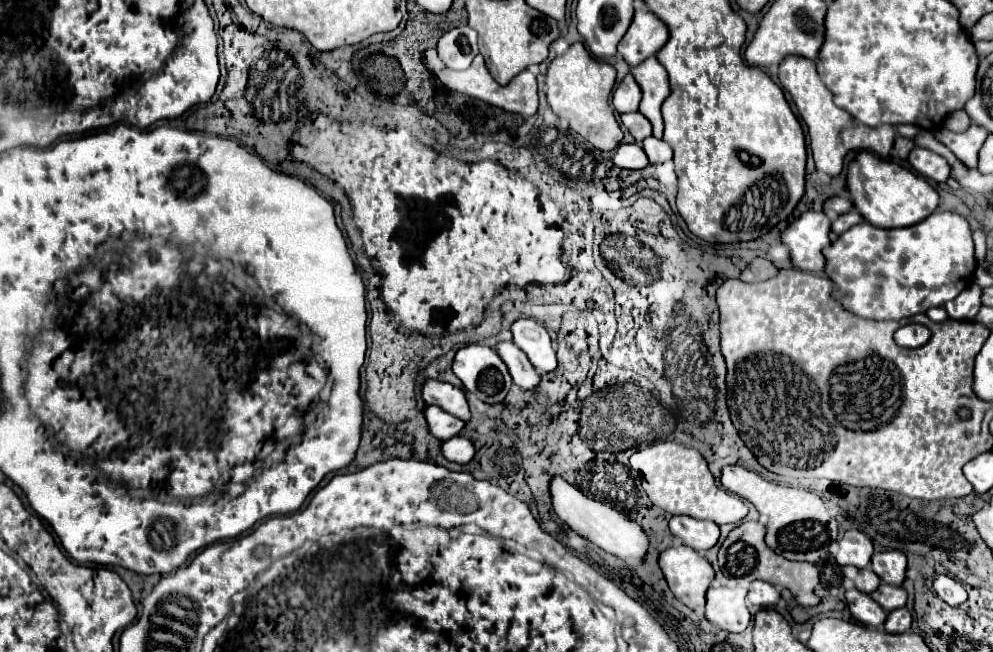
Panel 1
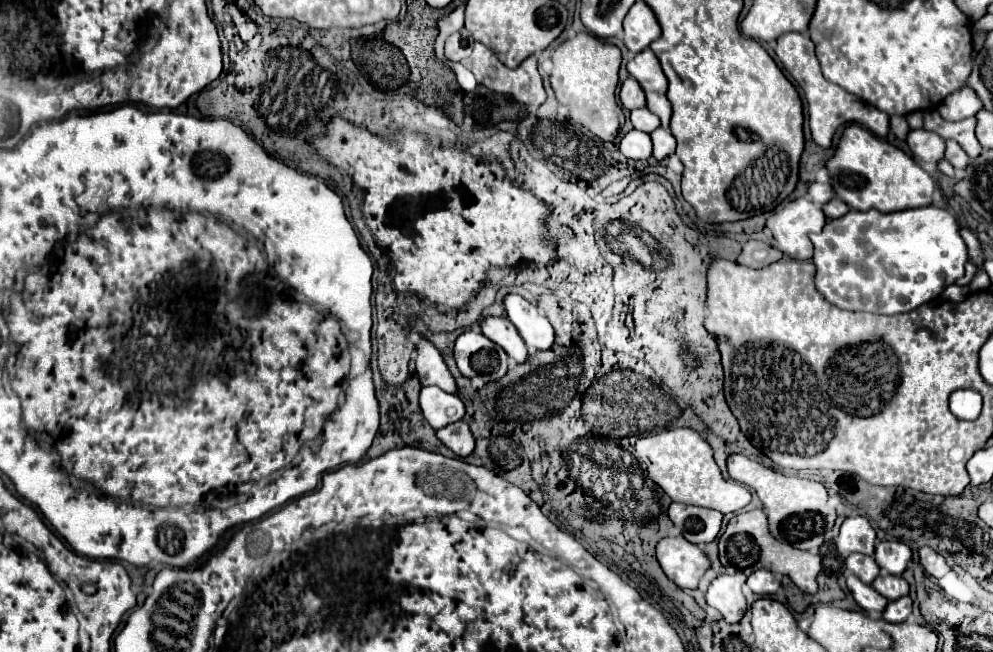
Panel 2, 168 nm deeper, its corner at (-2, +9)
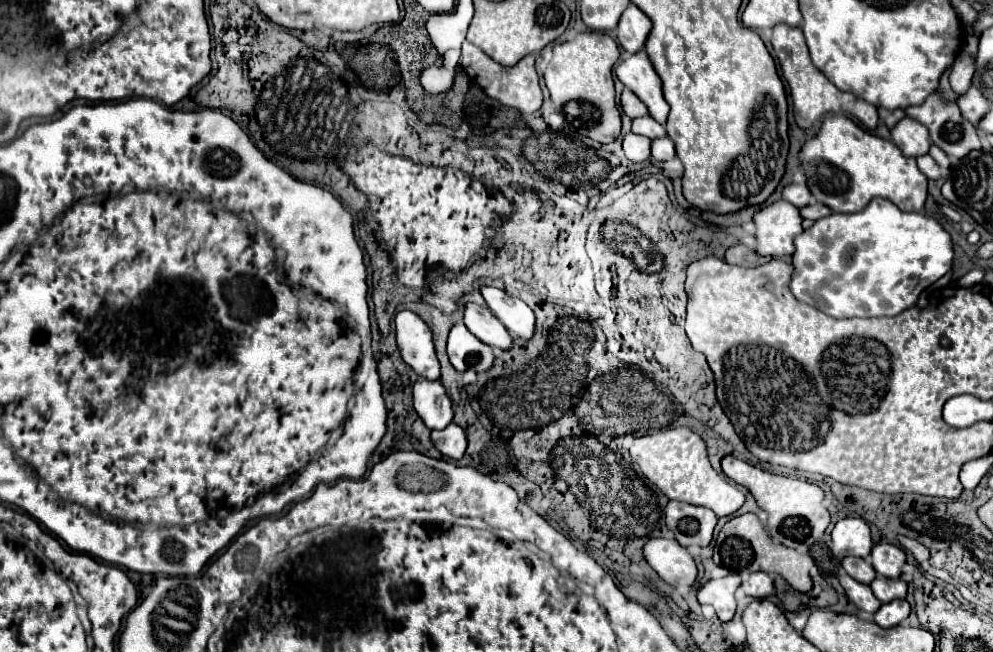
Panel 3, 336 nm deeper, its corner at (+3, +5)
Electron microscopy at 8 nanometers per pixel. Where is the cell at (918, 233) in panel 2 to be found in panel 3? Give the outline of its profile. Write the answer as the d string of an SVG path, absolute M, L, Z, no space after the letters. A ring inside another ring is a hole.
M873 198L865 210L861 210L857 214L831 214L831 216L825 216L825 218L817 220L809 230L805 230L803 234L799 234L795 238L795 254L793 254L793 268L795 270L793 270L793 278L791 278L791 292L795 294L797 300L807 302L807 304L815 306L817 310L821 310L821 312L825 312L825 314L829 314L833 318L879 318L879 316L897 316L903 310L915 306L919 294L925 288L929 288L935 280L939 280L941 276L945 276L951 270L953 256L955 256L955 252L953 252L951 236L949 236L949 232L933 216L903 212L893 202L889 202L885 198Z

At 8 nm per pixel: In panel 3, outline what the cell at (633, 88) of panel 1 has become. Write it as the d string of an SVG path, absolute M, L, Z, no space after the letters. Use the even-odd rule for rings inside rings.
M623 88L621 92L621 108L629 118L639 118L647 114L647 106L629 88Z

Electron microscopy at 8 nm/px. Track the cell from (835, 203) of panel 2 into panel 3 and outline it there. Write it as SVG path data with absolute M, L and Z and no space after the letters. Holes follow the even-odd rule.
M811 202L809 206L801 208L801 216L807 218L807 220L825 218L825 216L829 216L829 214L831 214L831 210L829 210L825 204L821 204L821 202Z

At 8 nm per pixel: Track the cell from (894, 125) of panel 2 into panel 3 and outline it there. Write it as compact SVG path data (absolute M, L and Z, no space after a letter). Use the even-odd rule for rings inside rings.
M879 108L879 118L885 122L885 126L891 130L897 122L899 122L899 118L905 118L905 112L903 110L885 110L885 108Z

